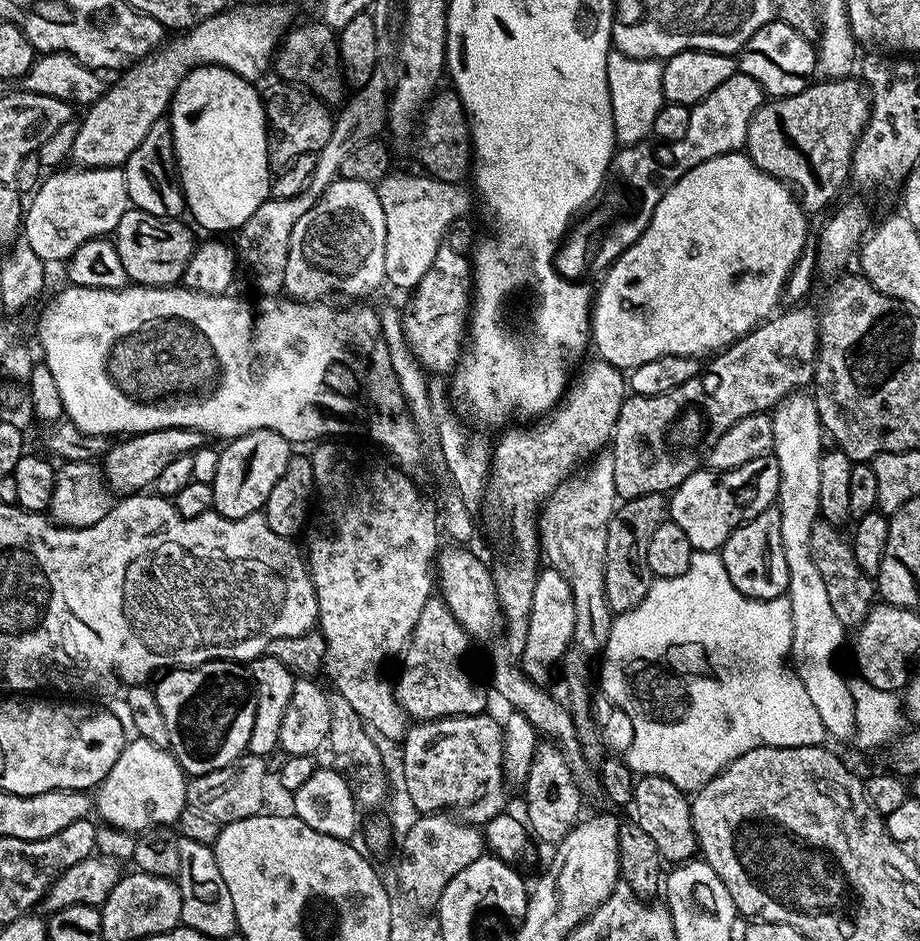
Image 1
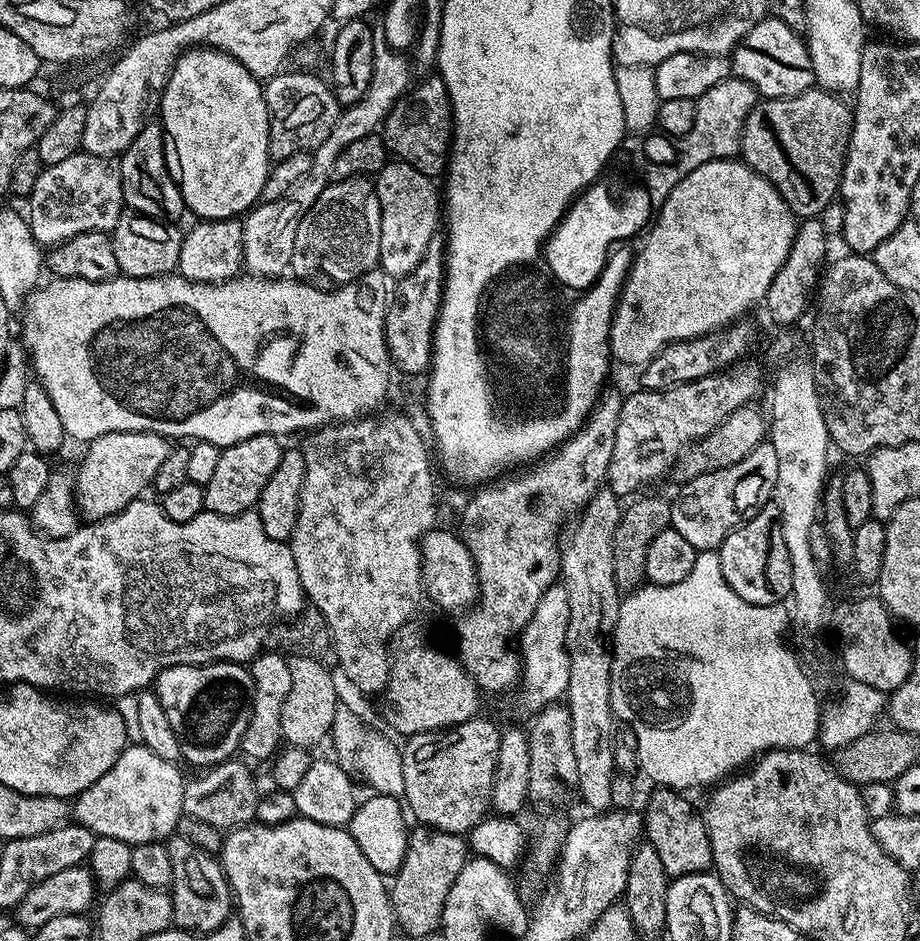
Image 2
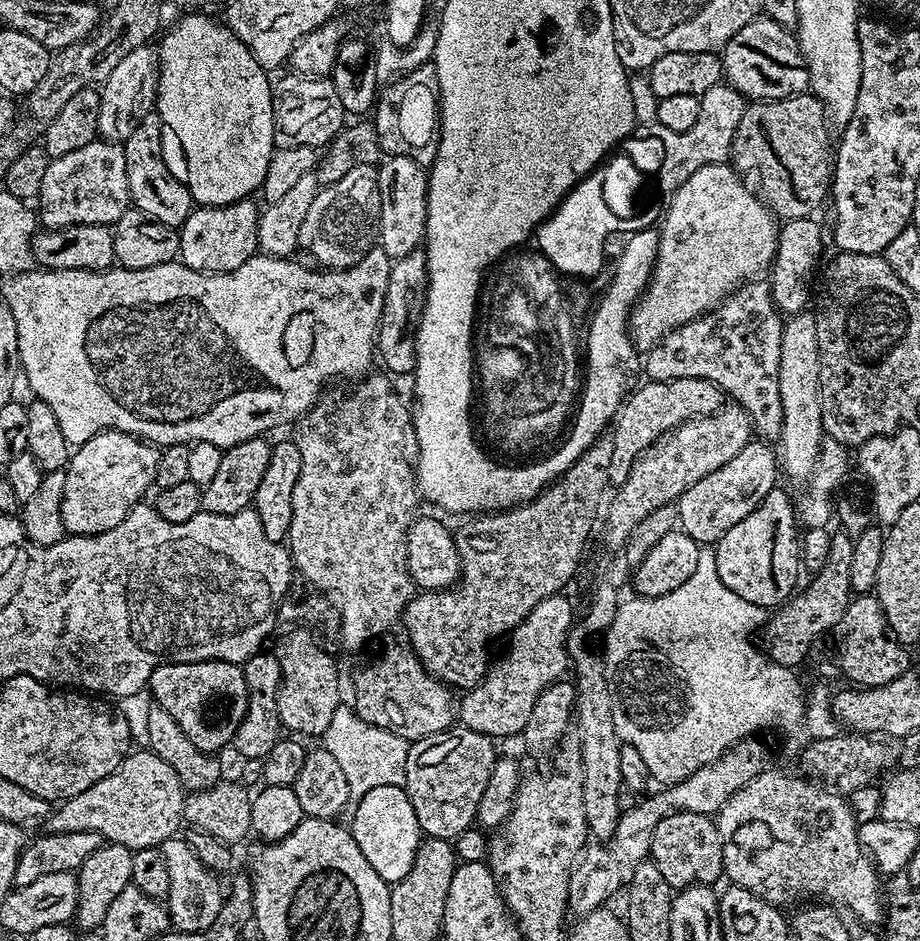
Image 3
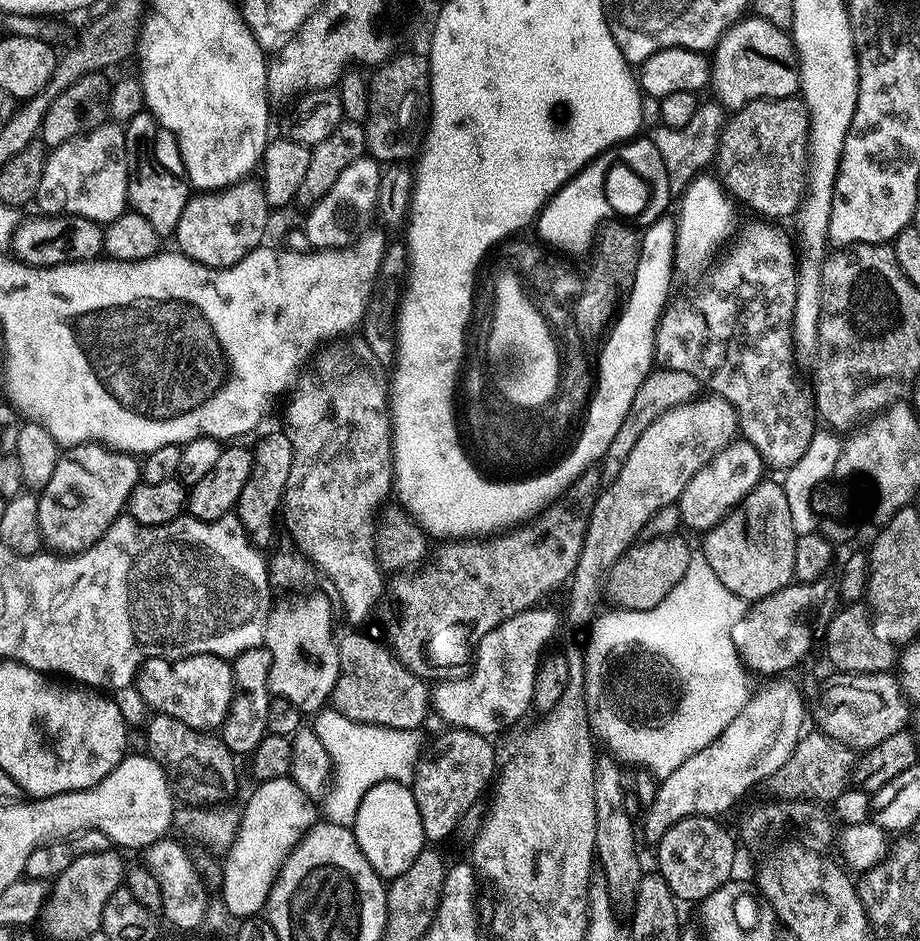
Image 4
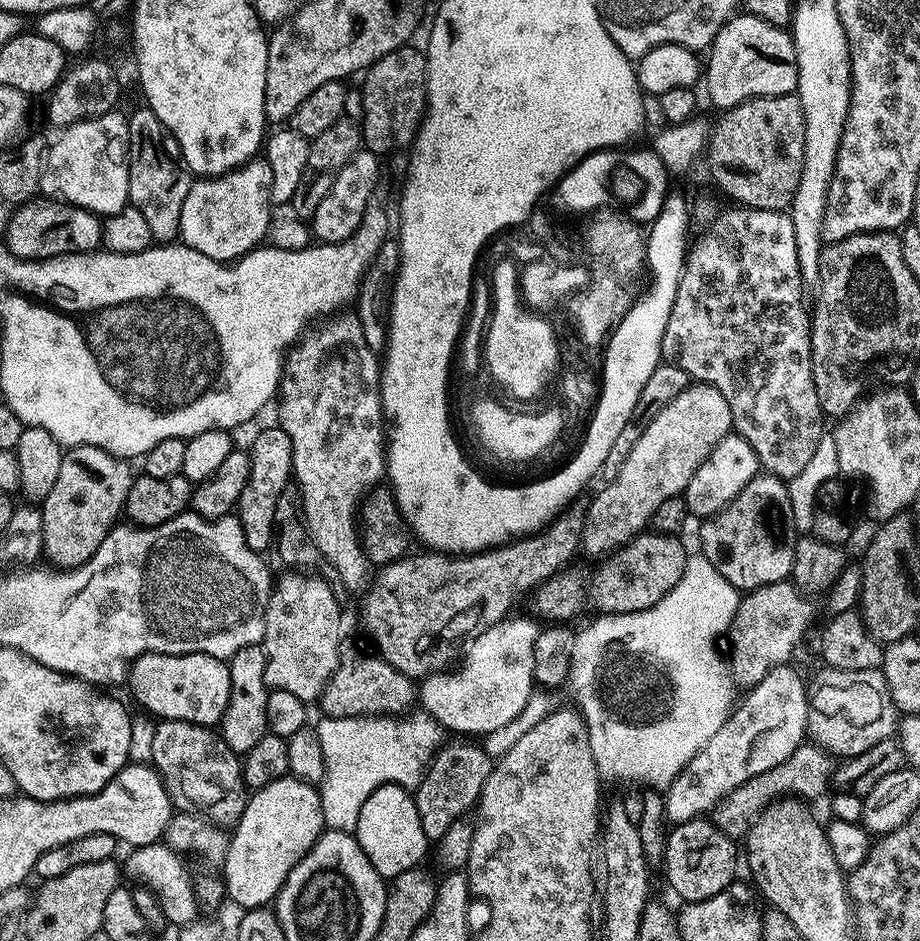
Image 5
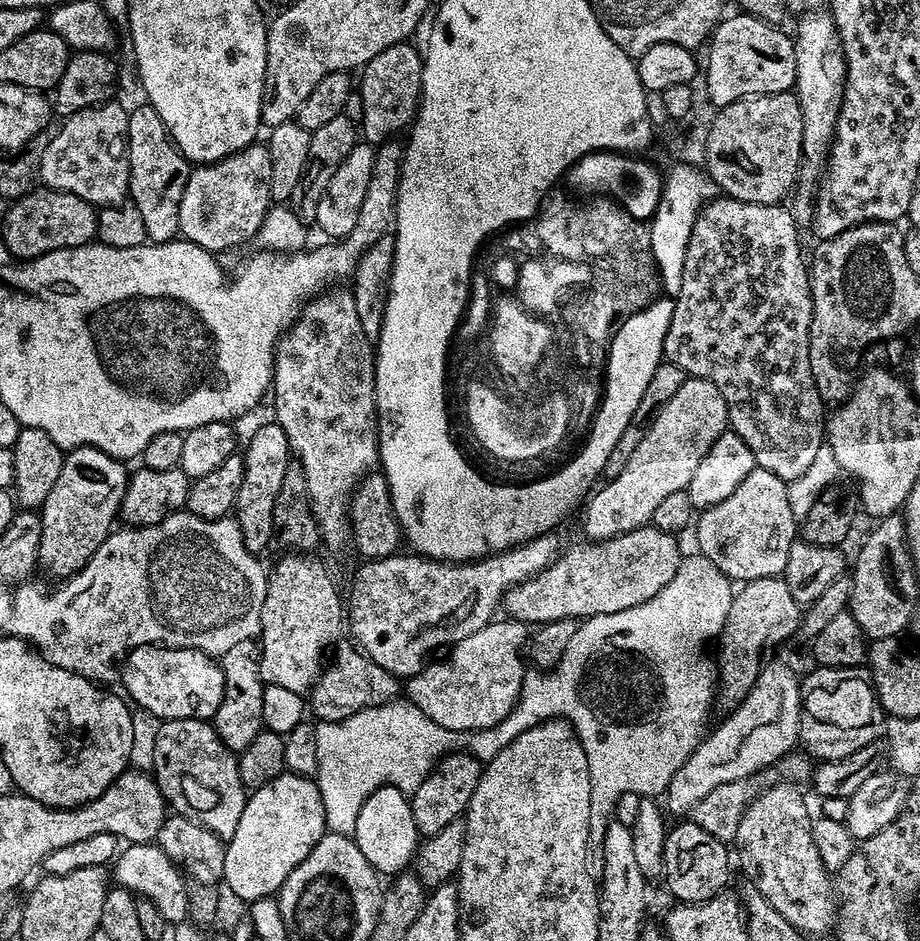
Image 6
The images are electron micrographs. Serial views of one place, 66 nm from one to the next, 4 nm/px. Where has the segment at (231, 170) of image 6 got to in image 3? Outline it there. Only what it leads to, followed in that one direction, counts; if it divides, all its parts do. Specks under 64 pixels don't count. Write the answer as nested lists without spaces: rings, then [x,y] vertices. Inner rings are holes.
[[[255,199],[239,200],[226,206],[193,207],[180,233],[179,263],[199,272],[233,272],[257,255],[256,234],[261,209]]]

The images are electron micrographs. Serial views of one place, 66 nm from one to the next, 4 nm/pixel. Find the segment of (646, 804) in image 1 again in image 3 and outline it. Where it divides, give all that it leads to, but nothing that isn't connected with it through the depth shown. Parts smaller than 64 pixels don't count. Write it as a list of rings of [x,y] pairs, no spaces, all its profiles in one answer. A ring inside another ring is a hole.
[[[686,811],[661,815],[654,827],[650,859],[673,890],[688,888],[691,884],[715,885],[715,880],[724,876],[722,846],[715,819],[711,815]]]

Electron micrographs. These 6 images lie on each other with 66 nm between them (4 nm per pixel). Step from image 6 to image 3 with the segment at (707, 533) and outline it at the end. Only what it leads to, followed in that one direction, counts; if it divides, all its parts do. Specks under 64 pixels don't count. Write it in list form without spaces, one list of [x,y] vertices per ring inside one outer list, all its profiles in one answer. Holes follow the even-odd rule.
[[[772,488],[754,511],[746,514],[738,526],[730,526],[714,545],[718,578],[722,578],[738,598],[746,598],[746,602],[765,610],[779,609],[801,583],[802,544],[798,532],[796,536],[798,517],[793,499],[789,499],[782,488]]]

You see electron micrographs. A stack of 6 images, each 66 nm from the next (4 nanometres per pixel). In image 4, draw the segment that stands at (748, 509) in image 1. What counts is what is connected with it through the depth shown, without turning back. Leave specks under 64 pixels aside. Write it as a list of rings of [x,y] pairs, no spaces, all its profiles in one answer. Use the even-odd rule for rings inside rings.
[[[733,440],[706,466],[702,466],[702,470],[698,470],[690,482],[686,482],[686,490],[682,490],[678,501],[683,527],[693,528],[697,534],[707,532],[722,522],[722,518],[729,516],[765,476],[766,465],[758,450],[754,450],[748,440]]]

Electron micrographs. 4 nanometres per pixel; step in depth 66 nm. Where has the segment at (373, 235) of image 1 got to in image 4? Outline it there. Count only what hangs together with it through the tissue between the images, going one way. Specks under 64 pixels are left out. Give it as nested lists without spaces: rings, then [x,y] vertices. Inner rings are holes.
[[[364,155],[338,177],[338,182],[326,190],[326,194],[317,204],[307,209],[308,221],[302,224],[306,238],[316,250],[335,250],[338,248],[351,248],[359,240],[362,233],[369,231],[368,224],[377,215],[379,202],[379,180],[382,164],[379,160],[373,160],[371,156]]]

